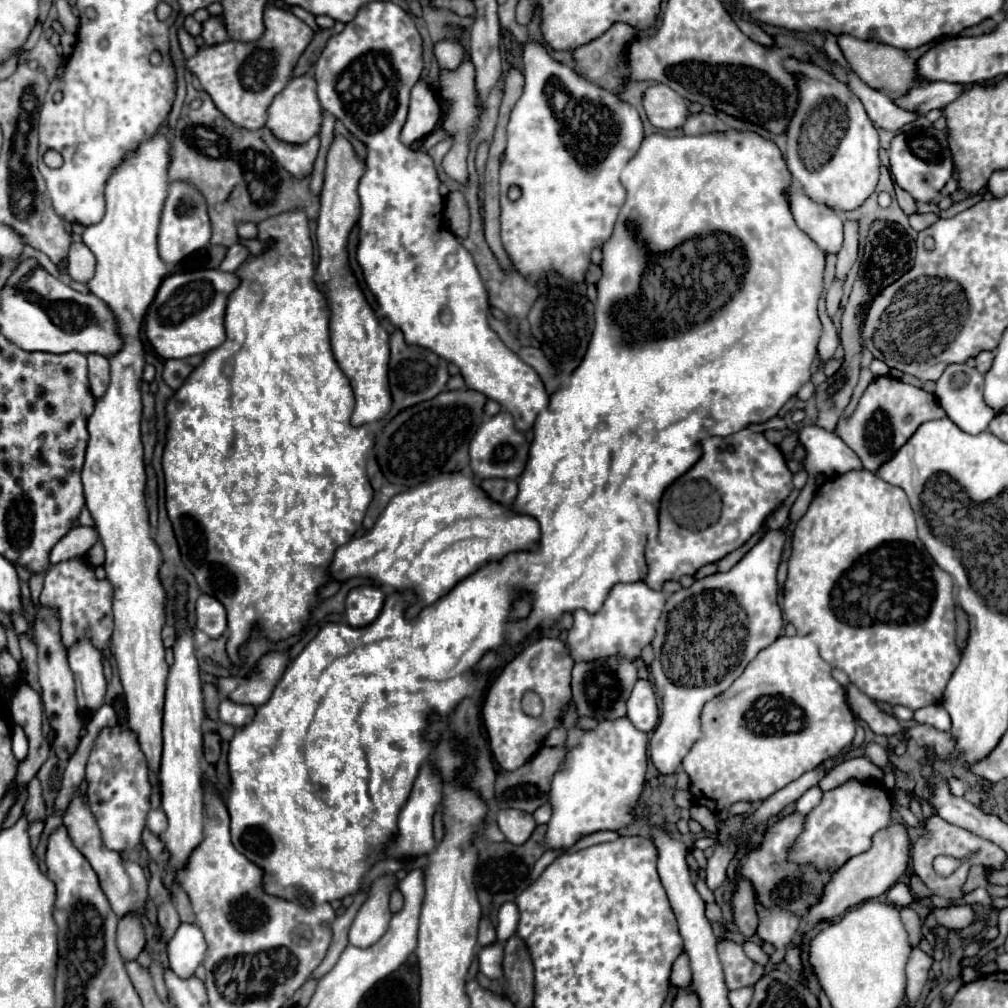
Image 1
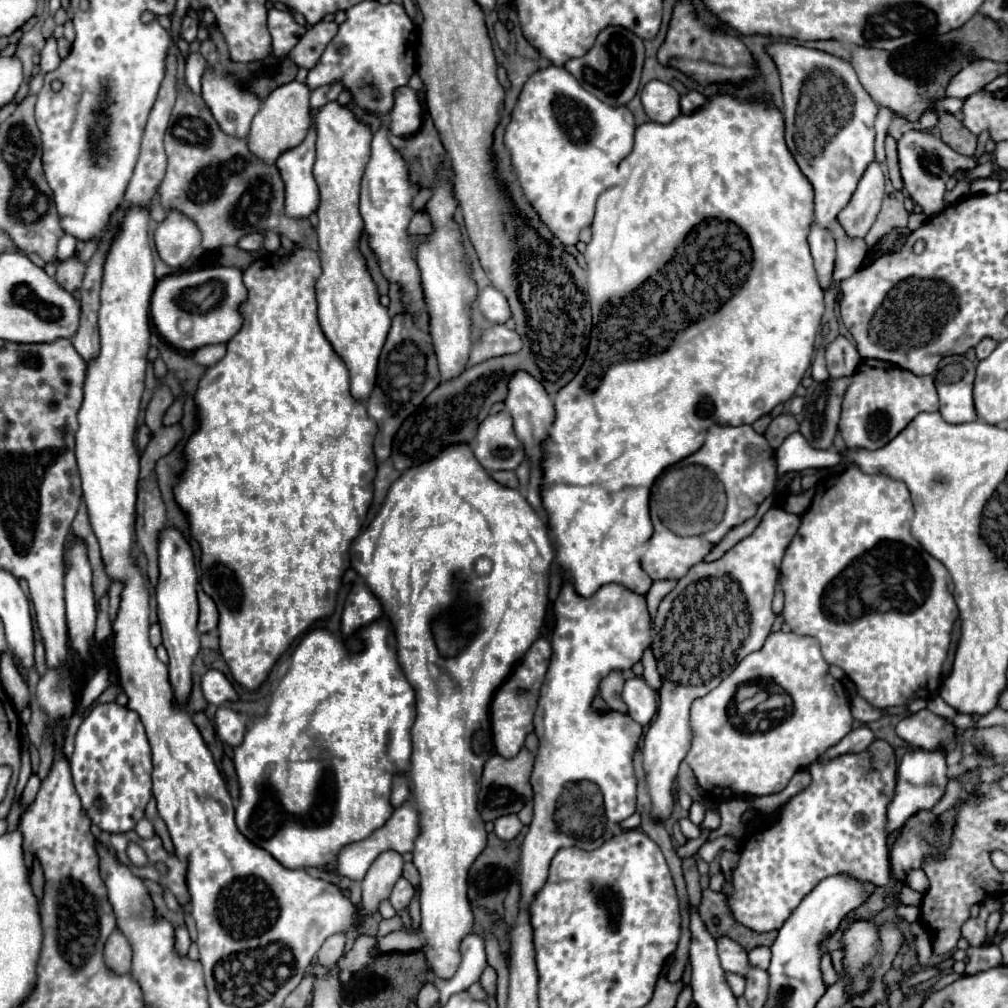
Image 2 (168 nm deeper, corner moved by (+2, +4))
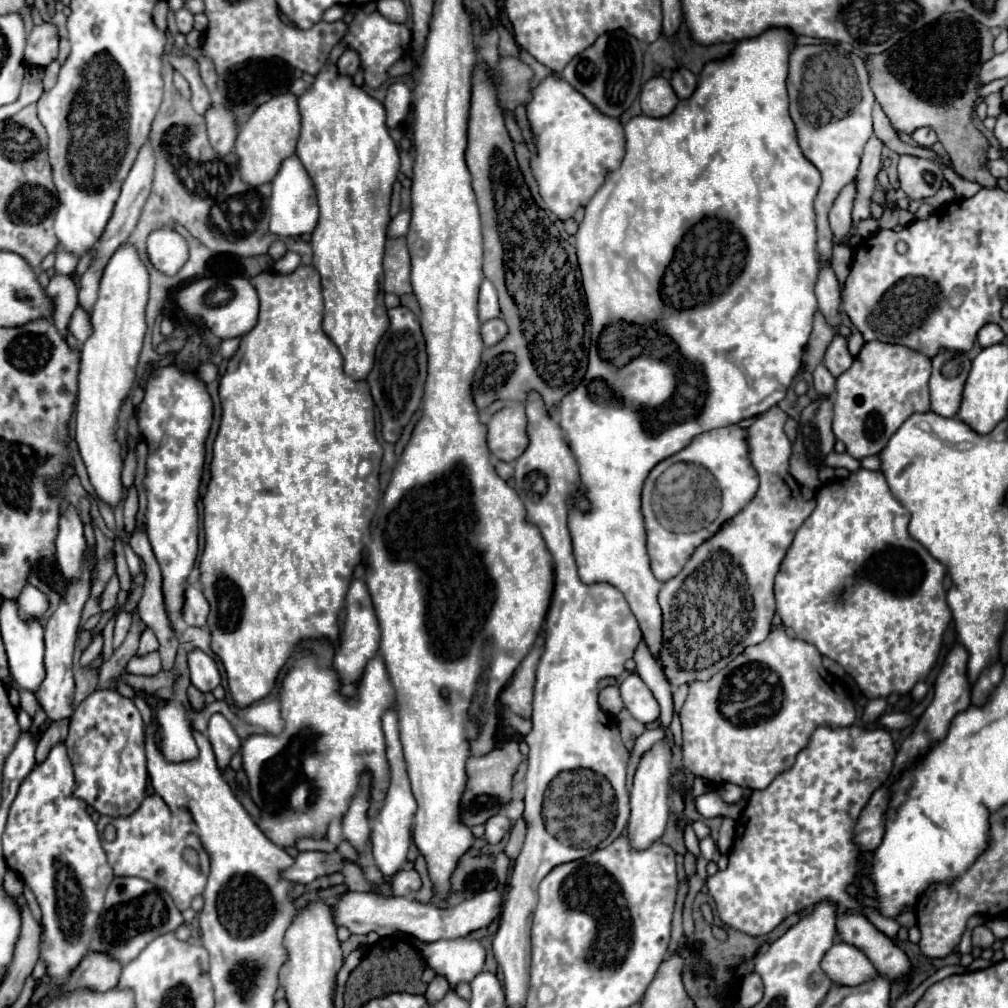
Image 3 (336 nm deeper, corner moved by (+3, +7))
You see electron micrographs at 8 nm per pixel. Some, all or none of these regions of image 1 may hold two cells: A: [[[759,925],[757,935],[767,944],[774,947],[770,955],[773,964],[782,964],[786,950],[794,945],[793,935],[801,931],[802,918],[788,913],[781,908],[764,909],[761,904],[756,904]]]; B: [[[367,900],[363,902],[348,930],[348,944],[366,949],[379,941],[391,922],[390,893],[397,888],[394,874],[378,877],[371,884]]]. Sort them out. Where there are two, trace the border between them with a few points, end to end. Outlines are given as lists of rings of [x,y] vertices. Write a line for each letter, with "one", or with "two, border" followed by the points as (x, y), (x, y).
A: one
B: one

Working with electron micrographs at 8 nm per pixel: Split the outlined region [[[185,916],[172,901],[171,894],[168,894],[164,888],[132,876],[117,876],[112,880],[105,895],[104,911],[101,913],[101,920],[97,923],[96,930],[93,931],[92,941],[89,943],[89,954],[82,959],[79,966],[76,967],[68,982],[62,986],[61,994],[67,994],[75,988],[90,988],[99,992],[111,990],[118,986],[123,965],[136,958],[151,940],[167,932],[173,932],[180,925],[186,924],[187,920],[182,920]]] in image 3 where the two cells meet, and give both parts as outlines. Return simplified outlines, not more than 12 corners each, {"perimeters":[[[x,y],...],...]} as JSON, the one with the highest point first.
{"perimeters":[[[117,876],[89,953],[128,964],[186,924],[171,894]],[[89,953],[60,992],[99,992],[118,986],[122,963]]]}

